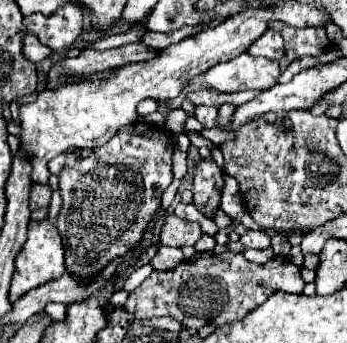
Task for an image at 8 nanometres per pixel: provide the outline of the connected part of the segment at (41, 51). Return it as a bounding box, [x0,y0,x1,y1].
[22,34,52,62]

